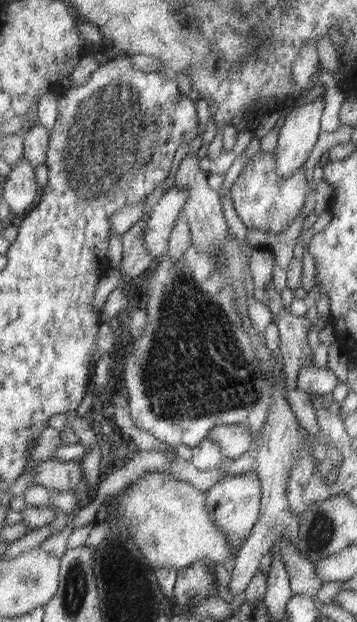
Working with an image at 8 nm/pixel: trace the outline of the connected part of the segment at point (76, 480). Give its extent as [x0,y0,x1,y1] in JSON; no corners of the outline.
[32,458,84,493]

